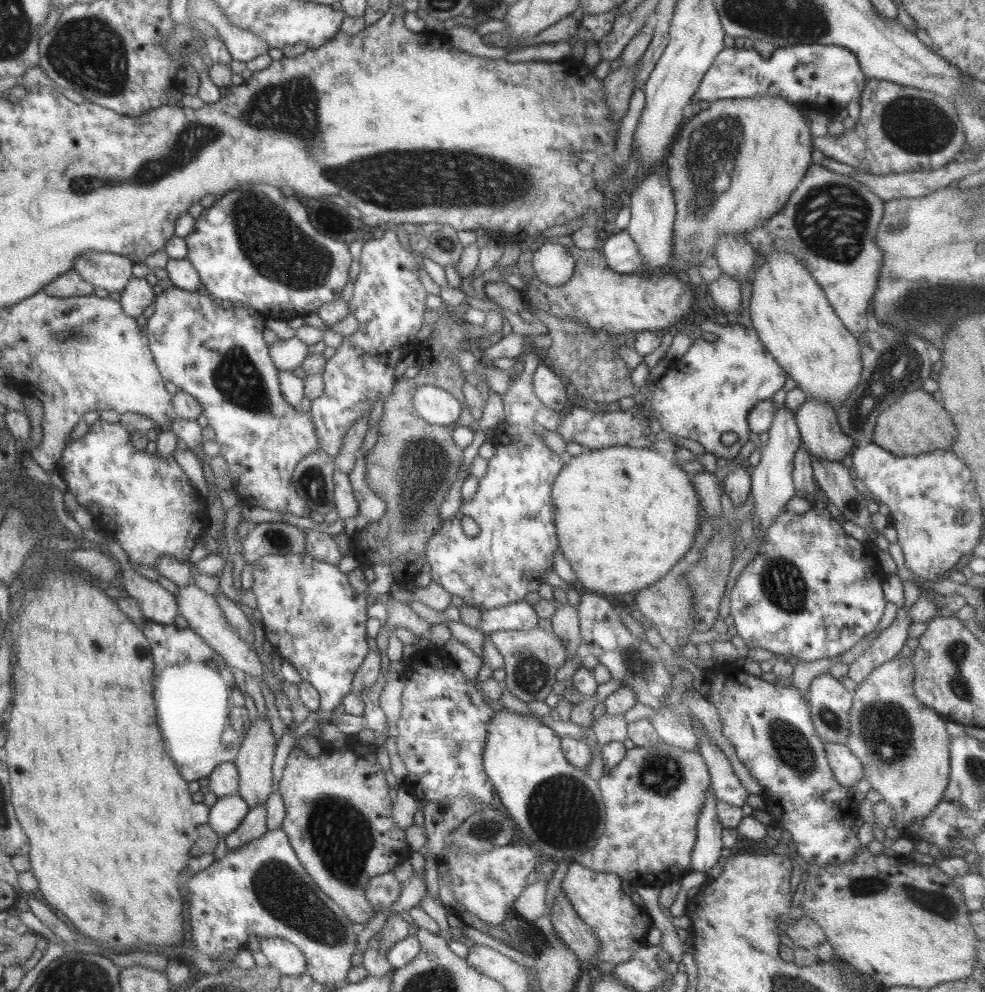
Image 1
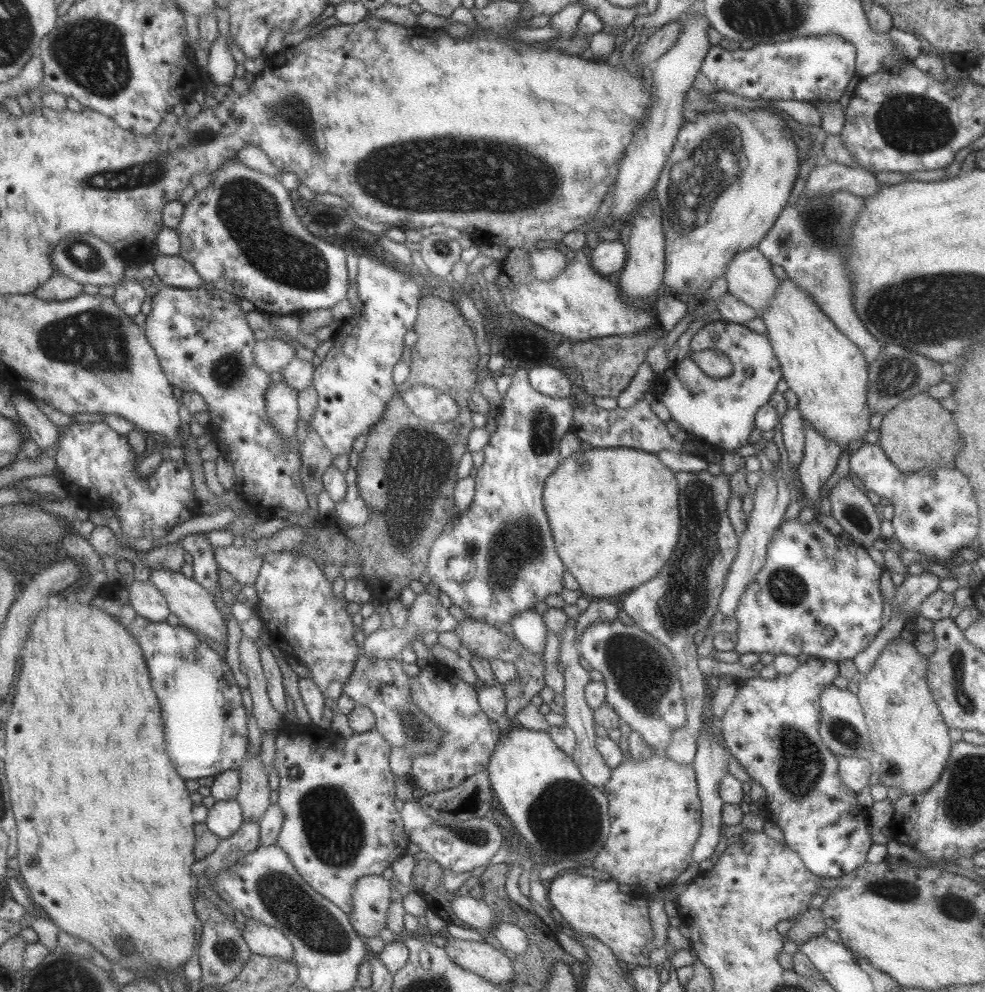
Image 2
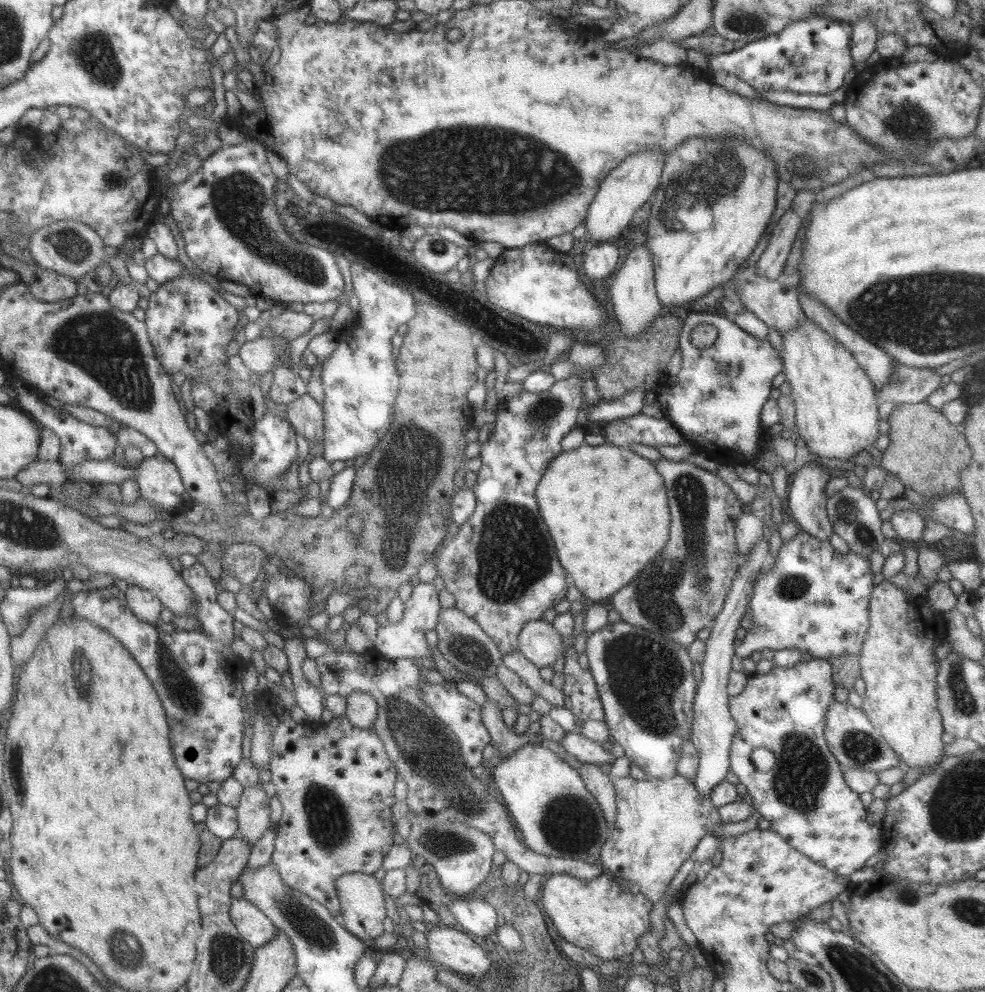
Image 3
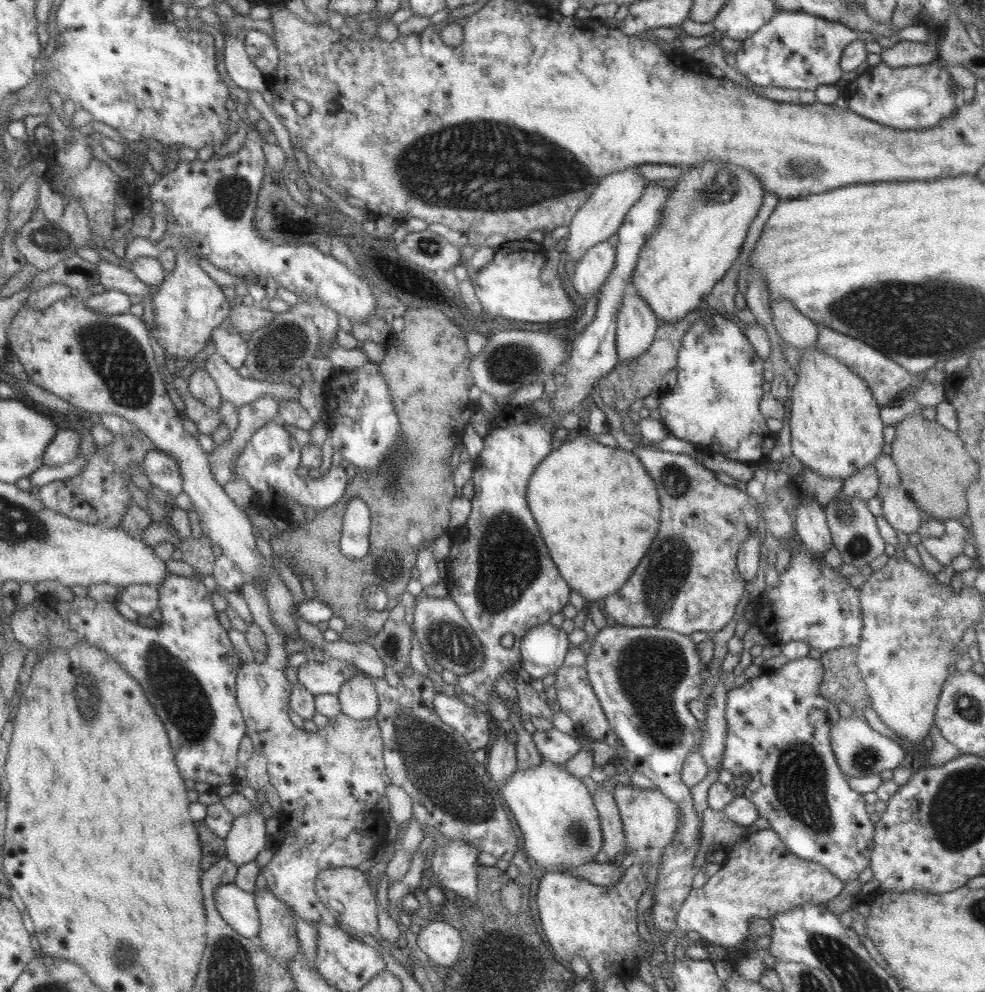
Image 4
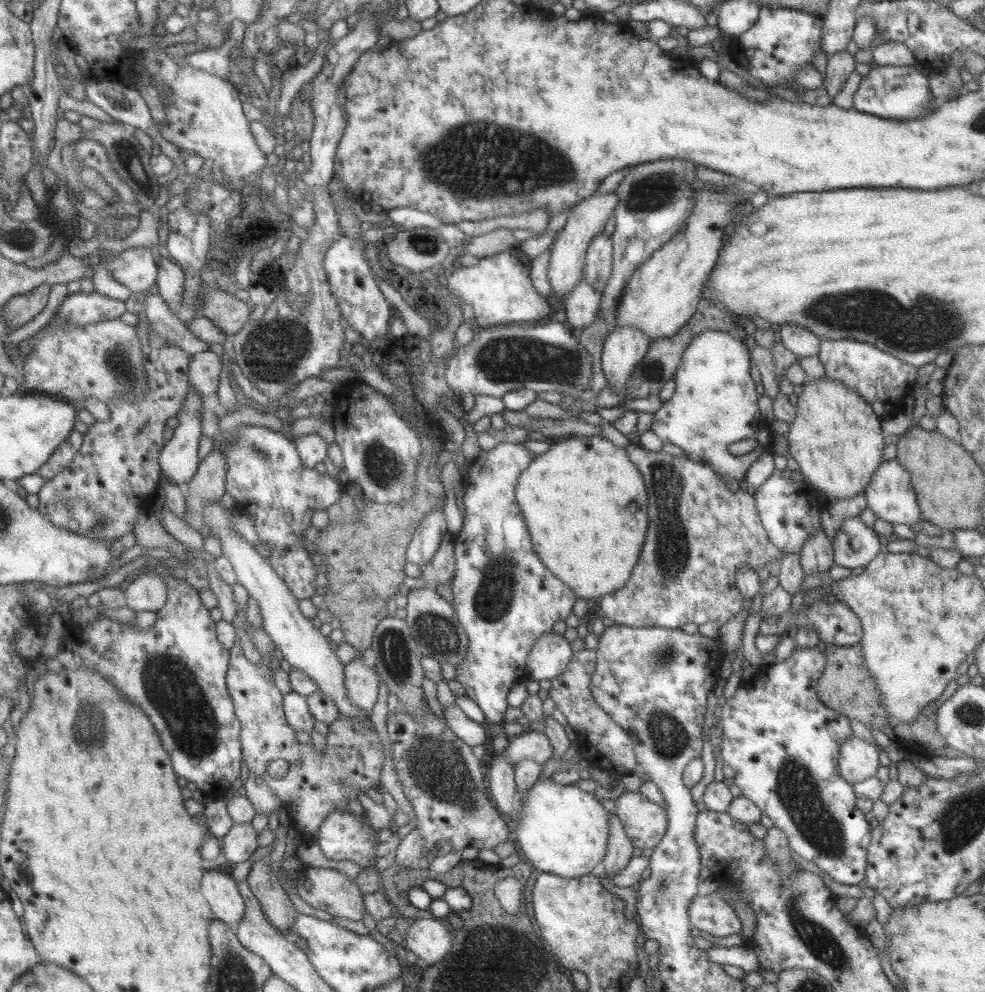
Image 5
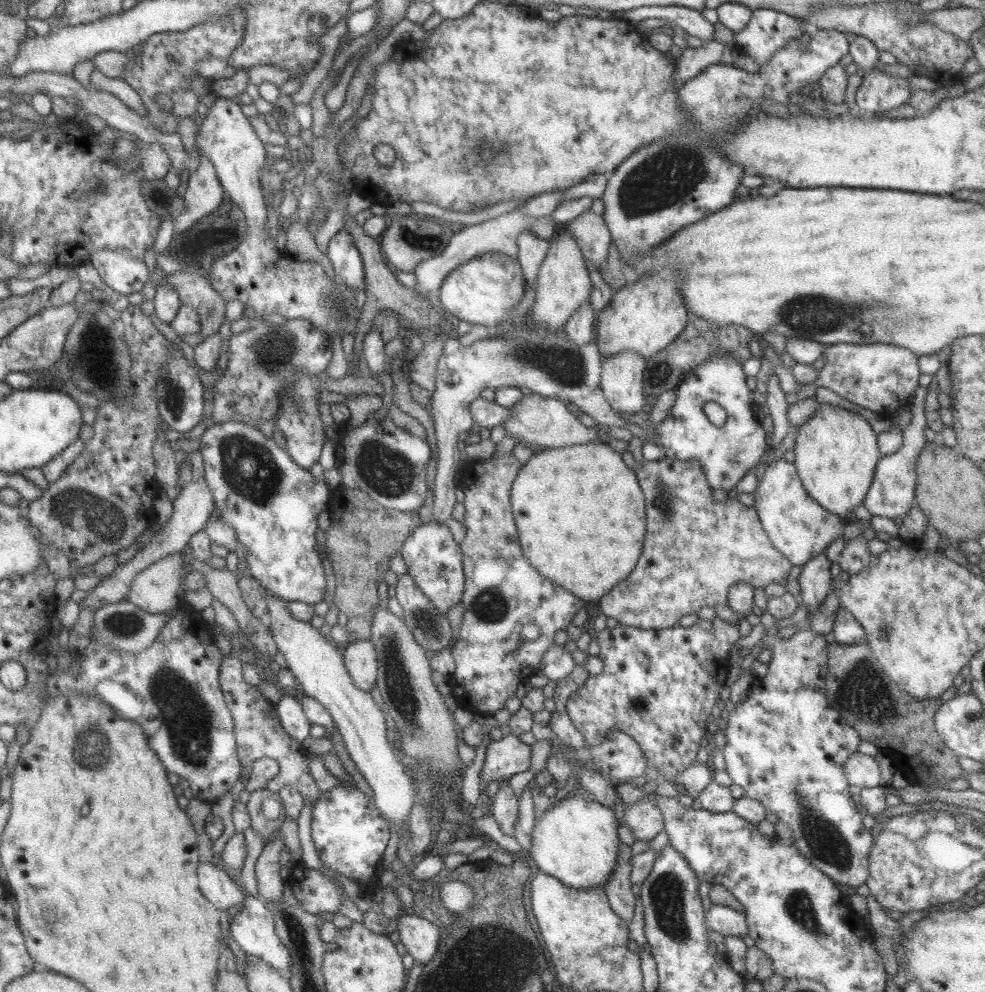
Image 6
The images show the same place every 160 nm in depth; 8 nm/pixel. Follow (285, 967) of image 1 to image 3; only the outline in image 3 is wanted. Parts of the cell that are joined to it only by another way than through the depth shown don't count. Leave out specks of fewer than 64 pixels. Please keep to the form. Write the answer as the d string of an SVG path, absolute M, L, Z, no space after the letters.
M243 895L239 898L230 896L228 913L239 936L253 948L264 945L273 935L276 935L273 923Z

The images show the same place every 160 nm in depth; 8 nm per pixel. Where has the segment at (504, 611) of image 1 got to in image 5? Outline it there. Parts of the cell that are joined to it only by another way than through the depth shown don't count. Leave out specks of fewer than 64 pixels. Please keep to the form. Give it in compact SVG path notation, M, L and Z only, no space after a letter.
M549 632L538 636L527 655L527 679L551 681L567 668L572 654L563 635Z

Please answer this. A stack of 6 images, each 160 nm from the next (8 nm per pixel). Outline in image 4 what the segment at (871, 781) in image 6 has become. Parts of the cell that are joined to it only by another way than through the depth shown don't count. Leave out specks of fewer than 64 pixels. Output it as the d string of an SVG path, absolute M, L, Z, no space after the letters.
M852 714L840 716L830 727L830 745L835 755L839 770L846 776L863 776L879 774L881 770L893 770L903 759L903 748L895 741L881 736L868 725L865 719Z

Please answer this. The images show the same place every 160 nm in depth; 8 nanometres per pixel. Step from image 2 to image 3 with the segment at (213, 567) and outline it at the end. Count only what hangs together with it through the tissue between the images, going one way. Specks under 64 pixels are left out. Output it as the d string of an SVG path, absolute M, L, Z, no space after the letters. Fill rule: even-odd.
M195 562L191 567L182 569L180 574L181 579L185 581L185 585L189 587L193 599L197 602L197 612L195 612L194 618L199 622L201 632L199 630L191 630L190 632L177 630L173 634L167 634L167 632L161 632L161 630L154 628L151 623L138 620L127 607L124 593L114 586L75 593L70 599L65 599L64 607L61 607L61 609L63 613L67 613L75 619L85 619L85 621L97 625L113 638L116 638L145 673L145 677L147 677L151 687L157 692L157 697L161 700L161 706L165 708L171 750L173 750L176 767L183 778L189 778L199 783L209 782L210 780L223 782L232 776L234 768L241 760L241 738L243 738L245 726L243 710L241 710L241 679L249 662L241 660L229 647L234 638L233 616L225 612L215 601L218 588L217 585L213 584L213 580L209 577L205 568ZM192 644L201 647L204 654L200 662L194 665L188 664L185 661L185 656L183 656L185 647Z

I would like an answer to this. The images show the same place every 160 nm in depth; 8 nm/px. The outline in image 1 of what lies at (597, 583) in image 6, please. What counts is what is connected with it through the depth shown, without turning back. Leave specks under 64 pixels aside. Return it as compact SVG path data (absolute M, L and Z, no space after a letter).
M610 446L569 456L551 483L558 549L591 593L618 597L659 580L693 545L698 498L691 476L653 448Z

